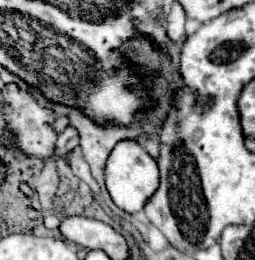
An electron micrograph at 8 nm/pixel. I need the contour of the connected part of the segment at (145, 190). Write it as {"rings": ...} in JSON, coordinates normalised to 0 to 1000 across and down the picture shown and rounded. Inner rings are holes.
{"rings":[[[475,542],[451,558],[443,588],[420,612],[420,642],[412,642],[412,704],[420,704],[420,735],[443,765],[443,781],[482,804],[490,819],[545,819],[569,788],[576,765],[592,765],[592,750],[616,735],[624,719],[624,642],[600,619],[600,604],[529,542]]]}

